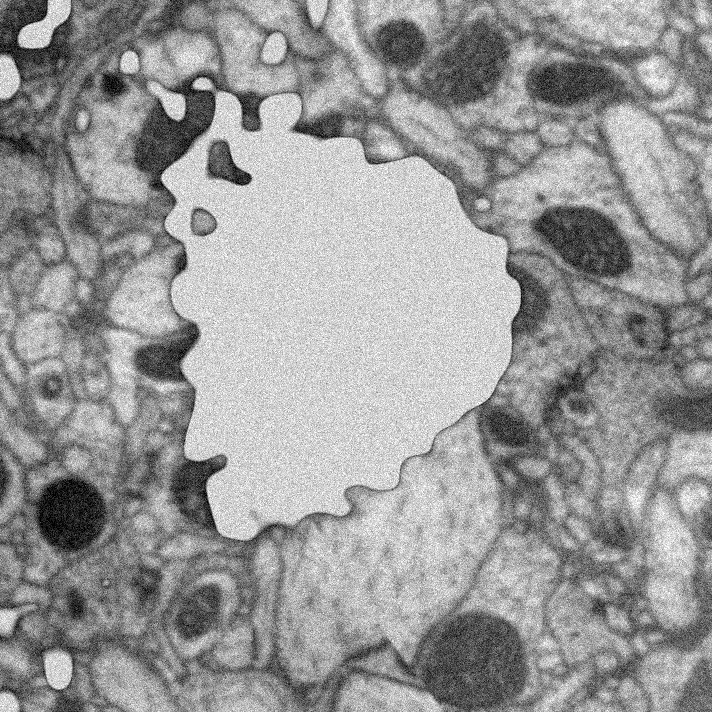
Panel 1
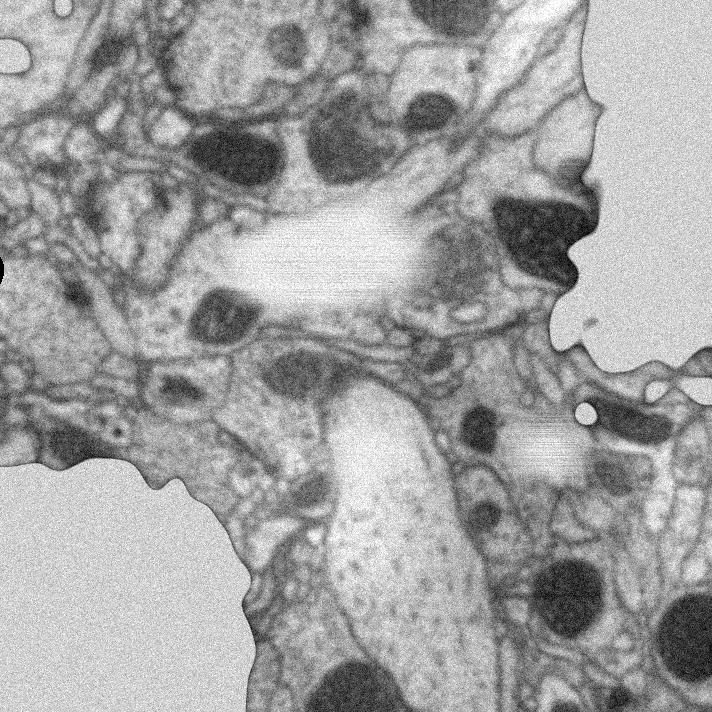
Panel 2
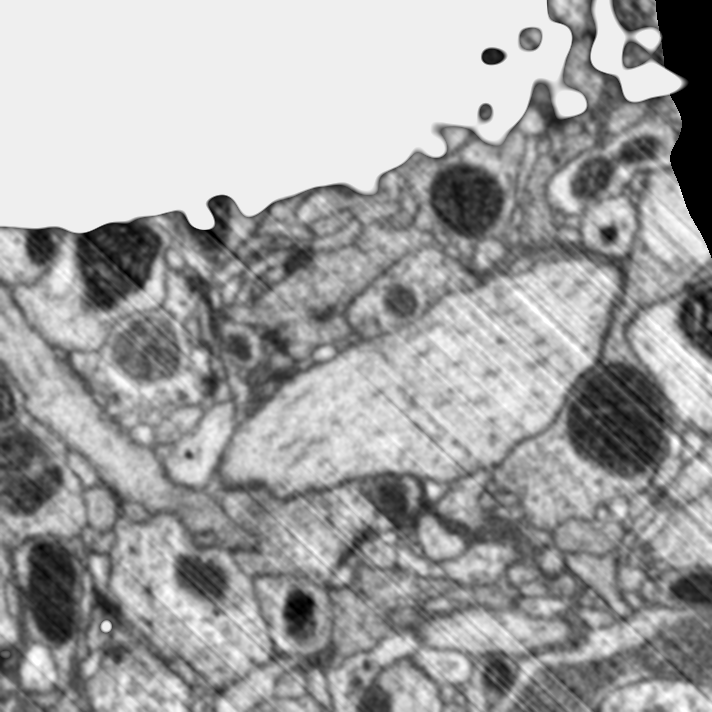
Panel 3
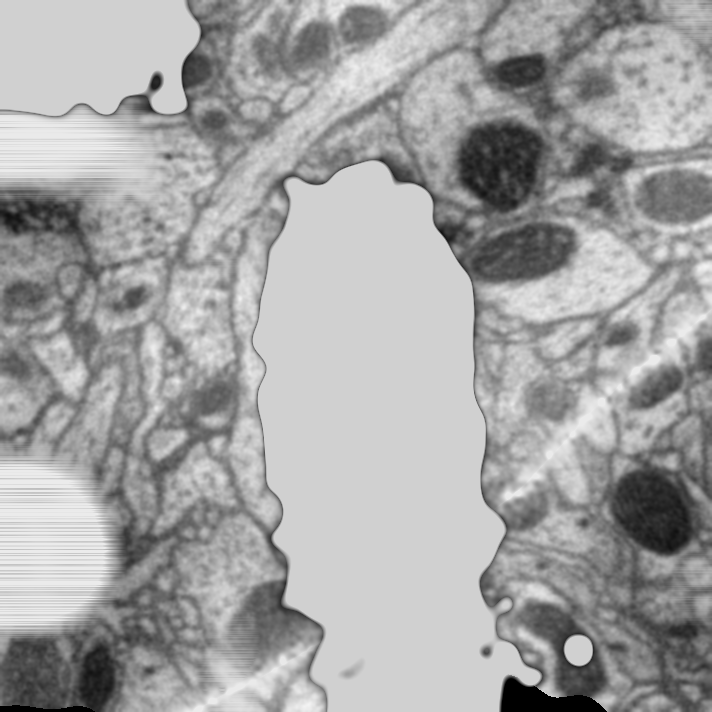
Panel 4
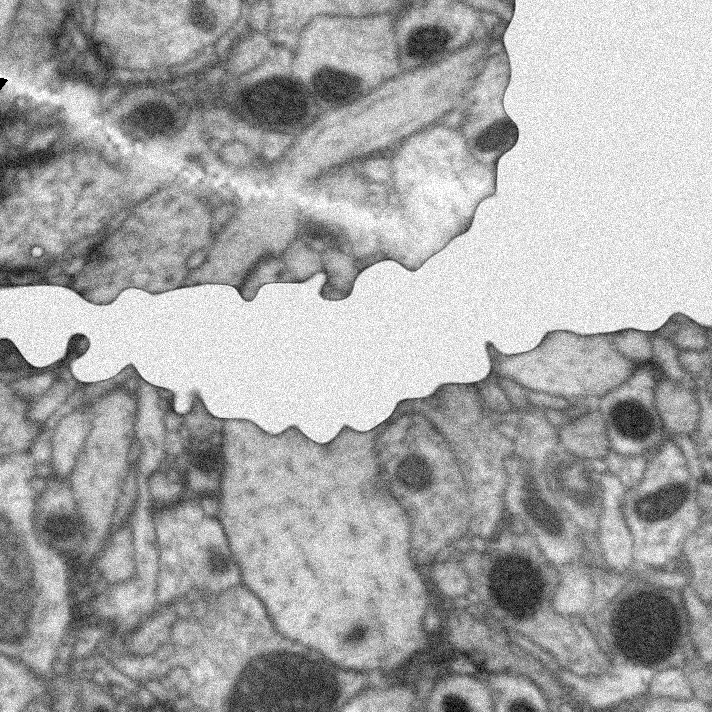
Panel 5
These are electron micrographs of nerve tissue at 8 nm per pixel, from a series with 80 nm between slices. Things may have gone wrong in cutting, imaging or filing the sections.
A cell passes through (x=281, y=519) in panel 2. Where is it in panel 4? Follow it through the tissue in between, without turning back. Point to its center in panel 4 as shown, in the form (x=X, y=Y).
(x=163, y=444)

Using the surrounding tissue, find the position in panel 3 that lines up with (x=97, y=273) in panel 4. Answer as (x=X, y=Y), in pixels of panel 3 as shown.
(x=282, y=657)

